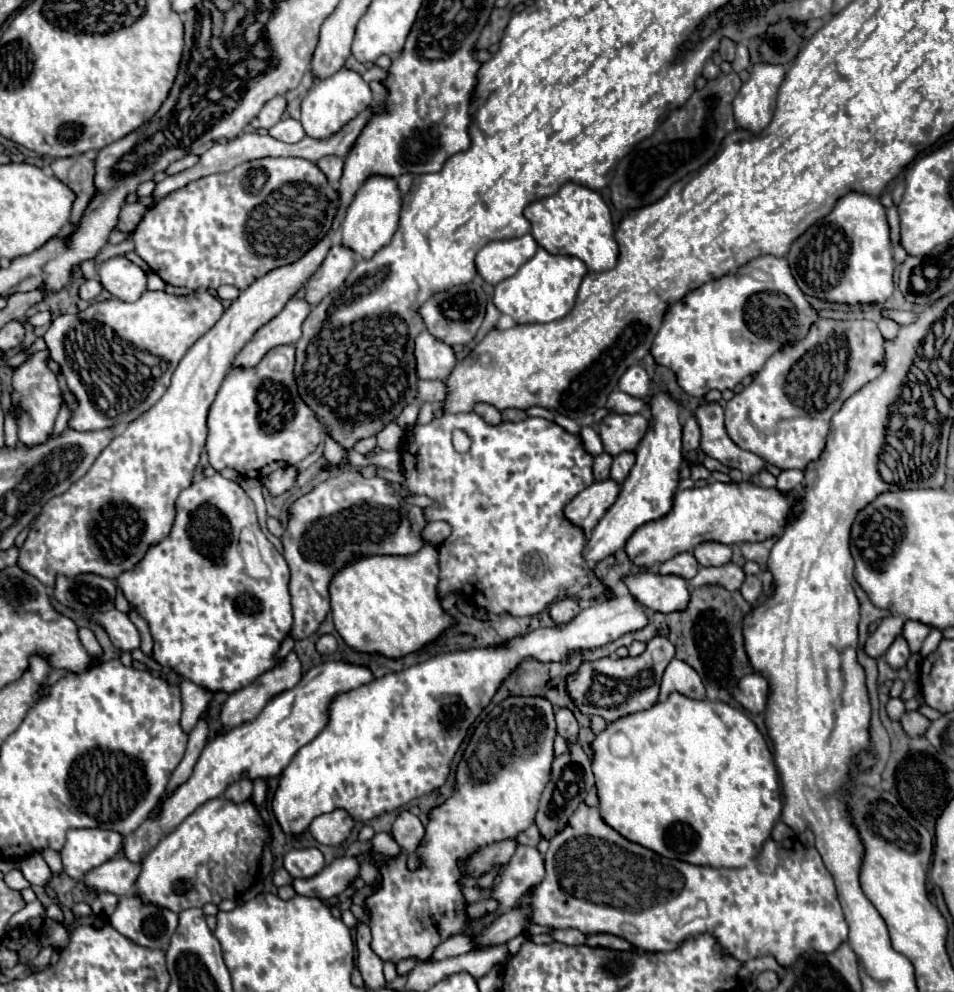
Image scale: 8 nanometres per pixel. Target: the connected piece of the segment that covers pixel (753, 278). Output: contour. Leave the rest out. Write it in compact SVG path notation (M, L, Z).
M758 256L736 270L736 274L710 280L698 290L690 292L684 300L672 304L654 338L652 356L658 364L670 368L676 374L678 384L684 388L686 394L702 398L714 388L732 390L736 384L742 382L744 376L756 374L756 370L760 370L760 366L764 366L764 362L776 350L780 350L780 346L804 338L816 318L818 312L808 304L804 292L798 288L788 260L776 256Z

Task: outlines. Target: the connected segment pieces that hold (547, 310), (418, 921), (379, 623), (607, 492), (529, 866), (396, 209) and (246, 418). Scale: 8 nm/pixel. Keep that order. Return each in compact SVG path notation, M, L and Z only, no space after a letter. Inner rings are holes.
M538 248L536 256L520 266L514 276L496 284L494 304L502 314L512 316L516 324L544 324L560 320L574 308L576 294L586 272L588 268L580 258L556 256Z
M508 696L498 706L494 706L494 710L478 724L470 738L470 744L464 750L462 762L458 764L454 796L446 800L442 806L434 808L430 814L426 836L422 840L424 850L420 850L418 846L420 868L410 872L406 868L406 856L400 854L400 862L392 862L388 870L380 870L384 882L366 900L372 930L372 950L376 950L376 954L380 954L382 960L400 962L408 956L424 960L444 938L450 938L466 930L466 900L462 898L458 886L462 874L456 862L460 858L466 858L480 846L500 842L506 838L516 838L520 830L526 830L534 822L540 794L550 780L550 766L554 760L554 736L556 722L552 704L542 696Z
M424 544L416 554L406 556L354 556L330 580L332 620L344 642L360 652L378 652L400 658L436 640L452 618L436 598L438 558L436 546Z
M606 478L600 482L594 482L586 490L582 490L564 510L568 514L568 520L576 522L578 526L584 526L584 534L592 534L594 526L600 522L604 512L616 502L620 494L620 482Z
M516 846L514 856L508 864L500 866L500 882L492 888L490 898L494 898L500 910L516 908L524 894L544 878L544 860L534 846Z
M390 176L366 178L366 182L354 194L354 200L350 202L346 216L342 220L342 244L352 248L360 258L372 258L372 254L380 250L380 246L386 246L392 240L392 234L396 232L400 218L400 206L402 194L394 178Z
M294 346L272 348L256 366L230 368L208 412L206 452L216 470L234 468L244 478L262 478L264 468L298 464L312 454L322 430L316 416L300 402L294 382Z

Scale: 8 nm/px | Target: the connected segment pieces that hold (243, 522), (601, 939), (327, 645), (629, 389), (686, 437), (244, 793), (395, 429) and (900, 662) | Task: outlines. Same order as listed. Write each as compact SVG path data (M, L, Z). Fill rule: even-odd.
M214 474L200 482L192 482L180 492L176 500L176 520L168 538L164 538L164 542L158 546L152 546L136 570L120 574L116 584L130 602L130 608L134 608L148 622L154 640L152 658L160 666L170 666L182 678L202 686L208 692L232 694L280 664L276 652L292 628L288 574L290 570L284 556L268 542L258 524L254 502L236 482ZM204 504L210 504L218 510L198 510ZM242 530L250 530L256 536L260 558L270 570L268 578L256 580L246 574L244 558L240 554Z
M590 934L590 936L586 936L586 944L588 946L608 946L614 950L634 950L630 942L626 942L624 938L614 936L614 934Z
M324 634L324 636L320 636L318 638L318 642L316 642L316 650L322 654L322 656L328 656L328 654L332 654L334 650L336 650L336 638L334 636L330 636L330 634Z
M638 364L630 366L618 382L618 388L622 392L634 396L634 398L646 398L648 396L648 386L650 386L650 378L648 378L646 370Z
M690 416L684 422L684 434L682 434L682 450L690 452L700 446L700 428L696 426L696 420Z
M242 778L242 780L234 782L234 784L230 784L230 786L226 788L224 796L226 796L228 800L232 800L232 802L244 802L244 800L248 800L248 798L252 796L252 780Z
M386 426L378 434L378 446L382 450L400 450L404 442L404 430L400 426Z
M900 636L900 638L896 638L896 642L892 642L892 646L886 650L886 654L884 654L884 660L892 666L892 668L896 668L896 670L900 670L900 668L904 668L906 666L906 662L908 662L908 658L910 658L910 648L908 648L908 642Z

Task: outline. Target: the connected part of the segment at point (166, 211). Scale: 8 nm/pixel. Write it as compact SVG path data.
M258 158L176 190L142 216L132 232L132 240L136 254L166 284L190 290L232 284L238 290L246 290L270 270L288 266L312 250L330 232L338 210L340 194L316 162L304 158Z

